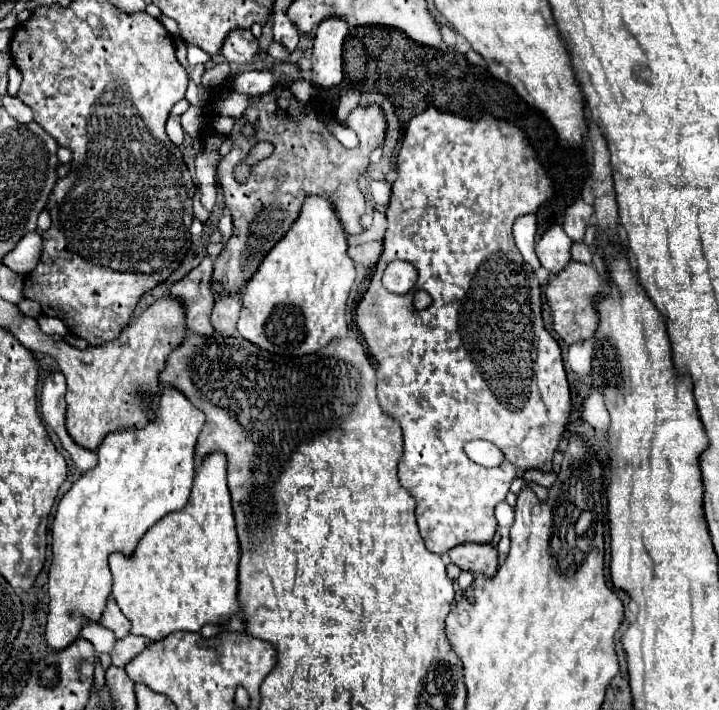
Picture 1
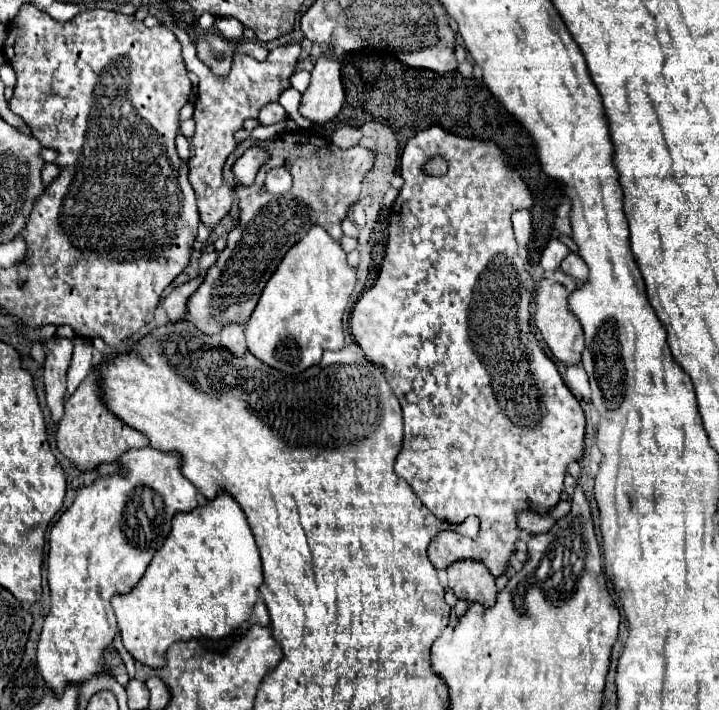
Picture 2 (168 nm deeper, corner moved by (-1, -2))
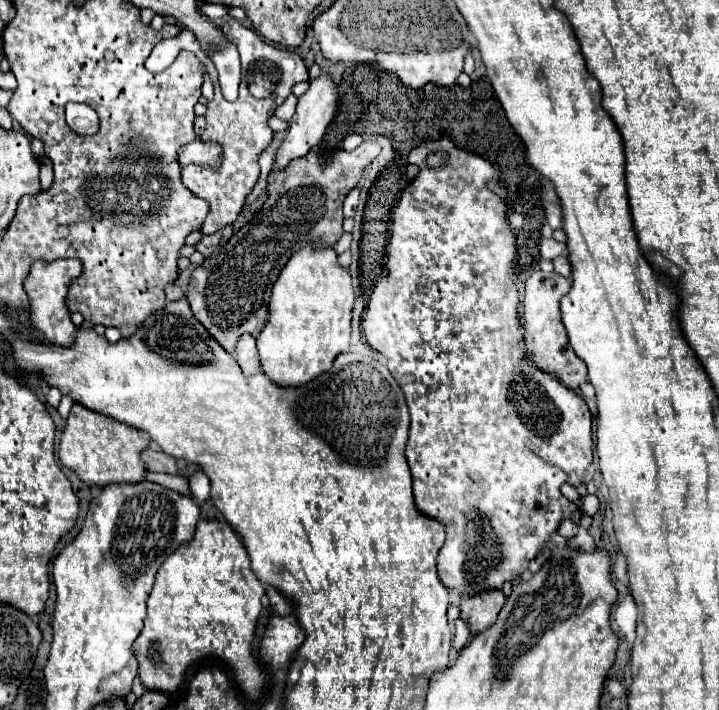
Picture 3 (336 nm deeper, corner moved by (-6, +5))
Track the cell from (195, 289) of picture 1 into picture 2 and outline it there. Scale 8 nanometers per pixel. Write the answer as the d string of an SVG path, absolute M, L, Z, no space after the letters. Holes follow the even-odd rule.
M193 278L191 282L187 282L187 284L183 284L183 286L177 286L177 288L161 302L161 306L165 308L165 312L167 312L167 316L169 316L171 322L179 322L179 320L185 318L187 300L189 300L189 296L199 288L201 282L203 282L201 278Z

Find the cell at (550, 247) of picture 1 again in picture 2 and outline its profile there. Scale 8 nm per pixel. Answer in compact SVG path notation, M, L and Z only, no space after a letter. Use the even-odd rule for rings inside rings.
M553 238L553 240L549 240L547 248L543 250L543 256L541 256L539 264L541 264L543 270L557 270L559 264L561 264L561 260L567 254L569 254L569 248L565 244L561 244L557 238Z

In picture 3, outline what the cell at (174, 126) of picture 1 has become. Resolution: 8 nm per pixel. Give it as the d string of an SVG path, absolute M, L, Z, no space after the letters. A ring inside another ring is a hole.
M194 139L178 149L178 161L182 167L190 163L200 165L220 165L220 147L216 143L206 143L202 139Z

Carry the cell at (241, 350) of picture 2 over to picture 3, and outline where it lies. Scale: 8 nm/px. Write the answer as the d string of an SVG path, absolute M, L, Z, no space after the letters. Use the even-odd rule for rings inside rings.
M250 333L240 335L236 351L234 351L234 357L238 359L238 365L242 367L244 375L254 375L254 373L262 371L258 351L256 351L256 339Z

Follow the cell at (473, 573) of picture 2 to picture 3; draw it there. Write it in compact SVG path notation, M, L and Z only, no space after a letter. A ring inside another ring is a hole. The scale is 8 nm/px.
M500 589L482 591L478 595L464 595L460 599L460 617L466 621L472 633L482 631L484 627L490 627L496 621L496 615L500 613L504 599L506 597Z

